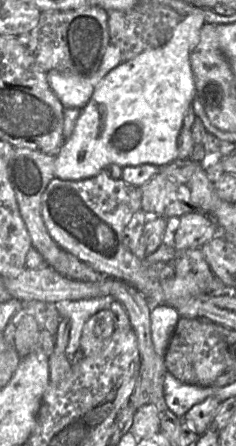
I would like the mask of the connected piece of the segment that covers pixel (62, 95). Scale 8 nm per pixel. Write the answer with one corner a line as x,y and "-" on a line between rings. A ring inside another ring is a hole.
110,41
111,49
109,59
101,64
94,75
90,77
77,77
68,75
57,70
47,73
50,87
66,107
83,108
93,95
95,87
103,77
122,61
122,55
115,55
115,45

